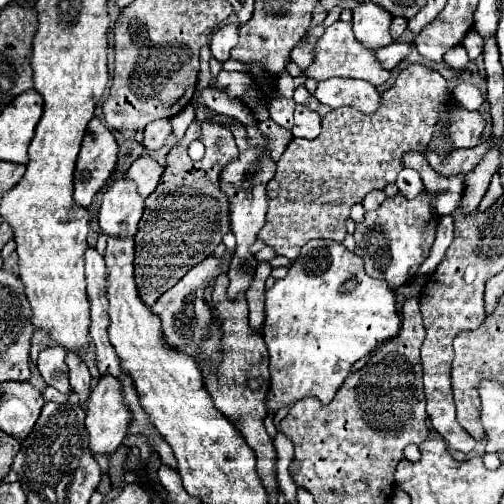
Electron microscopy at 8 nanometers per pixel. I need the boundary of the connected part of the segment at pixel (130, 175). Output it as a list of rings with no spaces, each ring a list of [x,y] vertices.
[[[138,158],[132,162],[132,166],[126,170],[124,176],[126,176],[126,180],[134,180],[138,194],[142,198],[146,198],[148,194],[154,192],[162,170],[164,170],[164,166],[160,166],[152,158]]]

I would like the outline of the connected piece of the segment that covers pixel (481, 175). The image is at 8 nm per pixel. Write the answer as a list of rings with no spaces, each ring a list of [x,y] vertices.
[[[496,146],[490,148],[486,152],[486,156],[482,158],[482,162],[472,172],[466,174],[466,190],[464,190],[464,198],[462,198],[462,204],[460,206],[464,206],[466,210],[474,210],[480,204],[482,196],[488,190],[488,184],[490,184],[492,174],[500,166],[498,156],[500,156],[498,148]]]

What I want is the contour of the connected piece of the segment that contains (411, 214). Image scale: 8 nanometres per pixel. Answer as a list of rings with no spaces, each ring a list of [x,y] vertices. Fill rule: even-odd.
[[[424,190],[414,200],[406,200],[406,196],[398,192],[394,198],[386,198],[380,208],[366,212],[364,220],[356,224],[354,254],[364,260],[370,276],[386,280],[390,288],[398,288],[406,284],[416,274],[420,264],[430,256],[438,222],[440,216],[436,214],[434,196],[430,192]]]

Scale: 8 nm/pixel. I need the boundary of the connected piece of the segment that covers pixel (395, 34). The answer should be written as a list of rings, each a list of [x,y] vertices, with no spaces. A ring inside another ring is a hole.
[[[394,18],[392,24],[390,24],[390,36],[394,40],[400,40],[404,36],[404,32],[406,32],[406,24],[408,24],[406,18]]]

